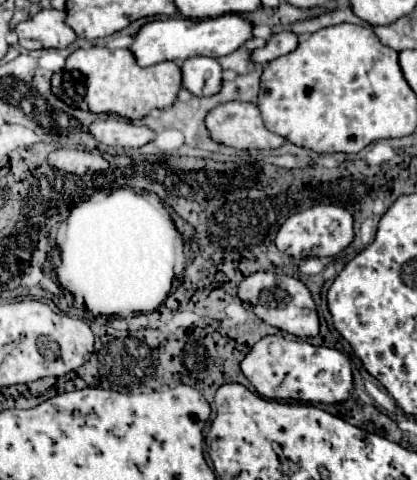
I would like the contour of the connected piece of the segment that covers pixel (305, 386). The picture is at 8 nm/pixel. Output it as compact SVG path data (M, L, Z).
M281 335L263 337L241 361L243 375L255 391L267 399L285 399L299 403L341 403L349 397L353 375L349 359L337 349L315 347L307 341L291 341Z

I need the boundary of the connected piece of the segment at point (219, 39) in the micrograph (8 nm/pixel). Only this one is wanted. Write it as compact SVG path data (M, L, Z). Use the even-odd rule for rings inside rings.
M221 15L201 21L161 19L141 27L141 31L135 35L135 43L129 49L135 53L135 59L141 67L149 67L161 61L185 61L197 55L219 59L223 55L231 55L249 39L253 39L253 23L241 15Z

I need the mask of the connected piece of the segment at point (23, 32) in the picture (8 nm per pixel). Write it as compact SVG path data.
M43 9L33 19L27 19L15 27L19 35L19 45L33 51L33 49L65 49L69 47L77 35L65 23L65 9Z

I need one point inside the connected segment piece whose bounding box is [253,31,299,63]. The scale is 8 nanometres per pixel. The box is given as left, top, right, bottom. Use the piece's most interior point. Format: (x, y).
(280, 44)

